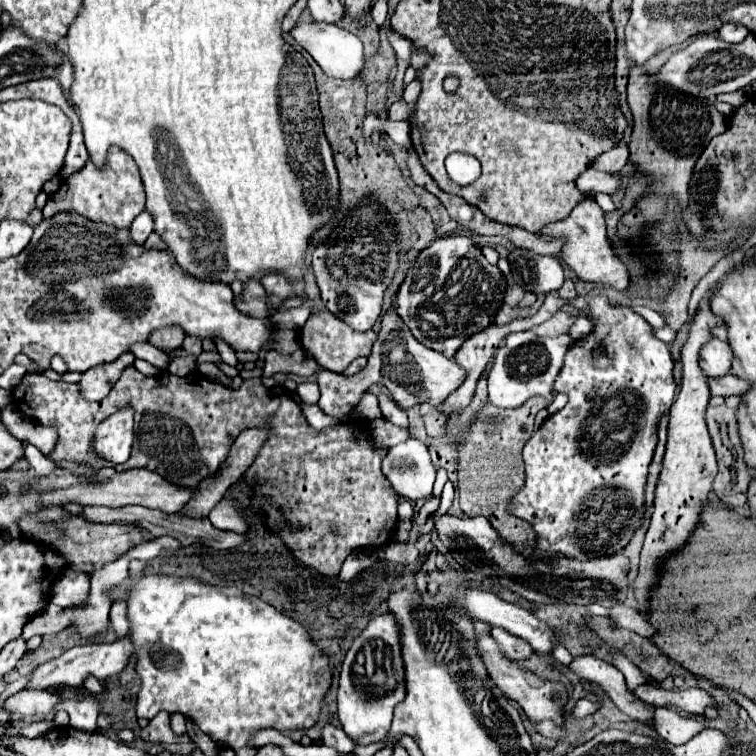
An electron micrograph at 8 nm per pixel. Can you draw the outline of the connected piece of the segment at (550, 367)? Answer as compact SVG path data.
M533 331L509 333L505 343L495 353L493 367L487 373L489 403L495 407L521 407L533 395L541 395L551 401L553 383L561 371L563 357L569 351L571 343L573 339L569 335L551 339L551 337L539 337Z

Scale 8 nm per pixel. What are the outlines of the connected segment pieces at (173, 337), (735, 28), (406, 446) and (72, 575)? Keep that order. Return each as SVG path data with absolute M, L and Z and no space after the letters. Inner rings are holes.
M169 325L169 329L155 329L153 337L149 337L149 343L157 349L175 349L185 339L185 331L177 329L177 325Z
M723 25L719 29L719 37L723 37L725 41L731 41L731 43L739 43L747 35L749 35L749 31L743 25Z
M407 439L395 447L389 447L383 457L381 471L399 495L411 501L431 497L435 469L425 443L419 439Z
M65 569L61 577L53 583L51 603L63 609L83 607L89 597L89 573Z

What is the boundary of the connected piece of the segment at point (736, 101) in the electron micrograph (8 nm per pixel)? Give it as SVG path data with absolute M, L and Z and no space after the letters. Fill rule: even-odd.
M745 87L745 89L735 91L735 93L723 93L723 95L717 95L717 101L725 101L725 103L737 107L737 105L743 105L751 93L753 93L753 89L751 89L751 87Z

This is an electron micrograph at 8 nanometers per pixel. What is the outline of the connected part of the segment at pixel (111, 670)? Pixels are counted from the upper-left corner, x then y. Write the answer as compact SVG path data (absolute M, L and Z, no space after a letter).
M129 635L113 641L113 643L85 643L85 645L77 645L77 647L71 647L67 649L61 657L49 661L49 663L43 663L39 665L35 671L33 671L33 677L29 681L27 687L35 687L35 689L51 689L53 685L59 687L59 685L67 685L67 687L81 687L83 685L83 679L87 675L95 675L97 679L107 679L111 675L119 675L129 659L133 657L133 643L129 641Z

